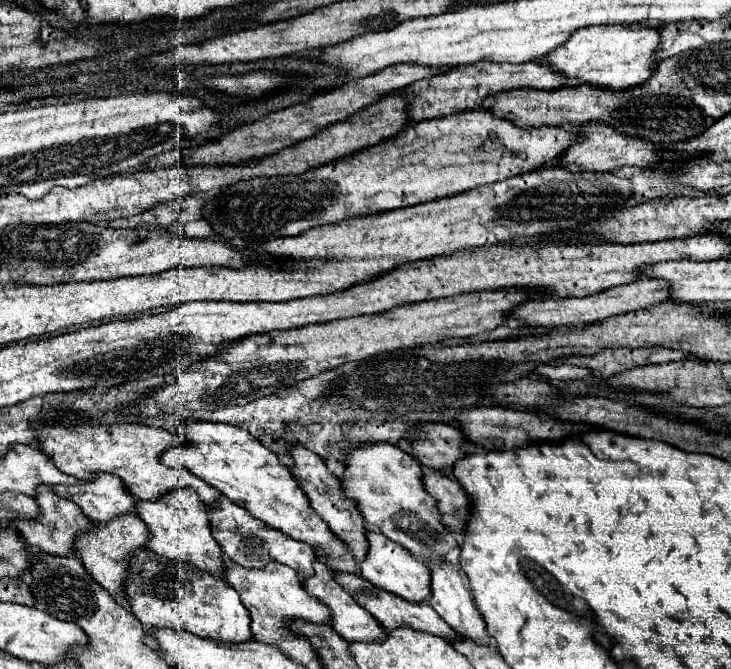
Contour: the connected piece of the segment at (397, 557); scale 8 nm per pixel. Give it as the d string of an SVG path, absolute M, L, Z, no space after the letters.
M366 532L366 540L368 540L368 552L366 552L364 562L360 562L362 578L410 602L422 602L430 596L430 570L422 560L414 558L414 554L410 554L400 544L388 540L380 532Z

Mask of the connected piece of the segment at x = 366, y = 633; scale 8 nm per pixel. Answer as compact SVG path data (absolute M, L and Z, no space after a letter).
M318 560L314 562L314 576L304 578L302 586L304 586L304 590L306 590L312 598L316 598L318 602L322 602L322 604L326 604L326 606L330 608L330 612L332 612L330 626L332 626L344 640L348 640L348 642L370 642L370 640L382 638L384 630L382 630L382 626L378 626L378 620L376 620L370 612L366 612L364 608L360 608L358 602L354 602L354 598L352 598L350 594L346 594L346 590L342 590L342 588L338 586L338 582L334 582L334 578L332 578L332 574L328 572L328 568L326 568L324 564L320 564Z

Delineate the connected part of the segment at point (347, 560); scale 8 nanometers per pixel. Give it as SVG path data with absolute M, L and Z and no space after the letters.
M192 418L184 420L186 424L180 424L180 428L174 430L174 434L182 440L178 446L172 446L162 452L162 464L190 470L192 474L214 486L218 492L228 496L232 502L246 508L254 518L262 520L264 524L282 530L294 540L302 540L310 546L322 548L322 552L328 556L328 564L336 570L358 574L358 564L354 562L354 558L350 558L346 546L342 546L342 542L338 542L338 538L330 534L330 528L326 528L326 524L322 524L314 510L310 510L306 494L302 494L302 490L294 486L290 470L280 464L278 456L272 450L264 448L244 428L222 422L200 422Z

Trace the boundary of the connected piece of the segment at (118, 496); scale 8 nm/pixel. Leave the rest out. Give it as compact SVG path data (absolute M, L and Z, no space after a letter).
M94 474L90 480L80 480L72 486L52 486L54 492L70 498L80 506L92 522L108 522L118 514L134 512L136 498L126 494L122 480L114 474Z

